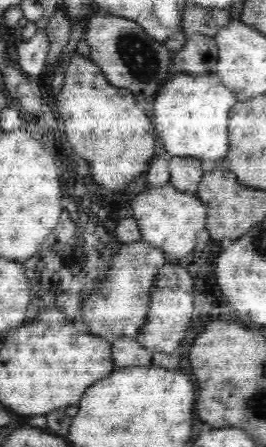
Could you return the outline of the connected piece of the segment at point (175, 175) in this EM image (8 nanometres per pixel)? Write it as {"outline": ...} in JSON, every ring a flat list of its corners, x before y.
{"outline":[[173,156,169,158,170,183,183,192,195,193,205,174,201,159,196,156]]}

